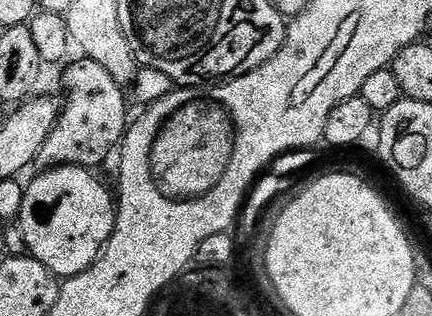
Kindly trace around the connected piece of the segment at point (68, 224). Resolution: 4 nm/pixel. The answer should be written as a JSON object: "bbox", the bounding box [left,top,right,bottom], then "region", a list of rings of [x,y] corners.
{"bbox":[18,166,116,280],"region":[[[53,166],[45,169],[32,183],[27,183],[18,225],[28,245],[28,254],[36,258],[61,280],[67,280],[86,272],[104,251],[116,223],[114,194],[107,190],[91,169],[83,166]]]}

